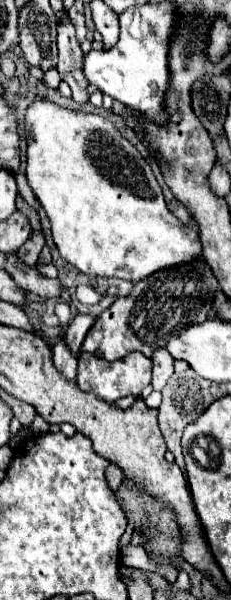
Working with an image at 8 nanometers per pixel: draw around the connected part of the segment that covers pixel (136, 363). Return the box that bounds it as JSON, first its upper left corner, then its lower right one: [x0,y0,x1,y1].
[77,353,153,401]

